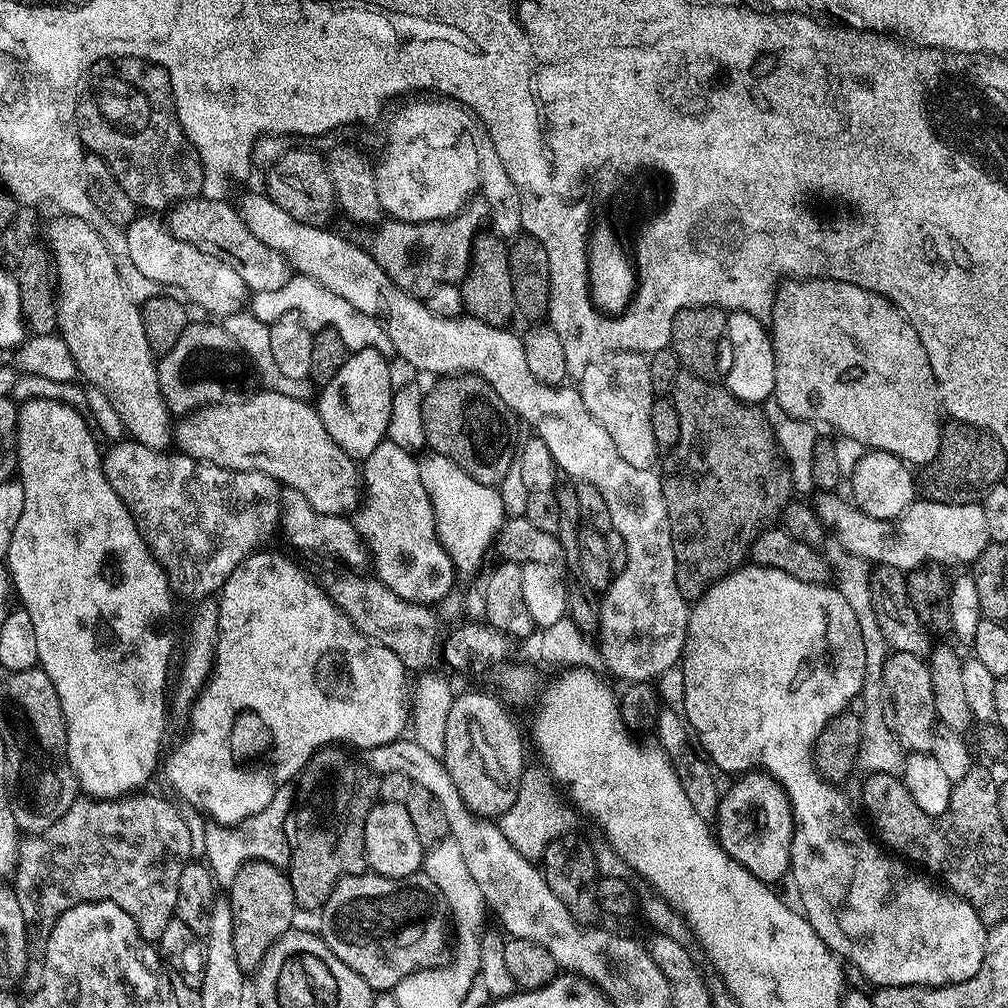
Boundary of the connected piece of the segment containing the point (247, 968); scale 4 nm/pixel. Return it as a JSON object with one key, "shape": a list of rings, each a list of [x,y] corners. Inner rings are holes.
{"shape":[[[253,861],[234,878],[230,886],[232,892],[226,896],[226,903],[232,907],[232,937],[234,938],[234,958],[238,958],[240,971],[255,973],[262,958],[293,927],[292,919],[298,915],[292,881],[281,869],[272,864]]]}

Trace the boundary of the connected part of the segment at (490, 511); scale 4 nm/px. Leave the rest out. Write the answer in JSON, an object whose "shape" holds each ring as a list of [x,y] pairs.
{"shape":[[[428,454],[428,457],[420,460],[420,477],[434,506],[436,529],[440,534],[440,541],[450,554],[452,563],[461,573],[474,571],[479,566],[484,551],[487,548],[489,551],[490,545],[496,539],[496,533],[499,532],[506,519],[499,491],[491,484],[478,482],[478,478],[470,478],[470,474],[466,474],[466,470],[462,470],[462,466],[450,462],[450,458],[435,454]]]}

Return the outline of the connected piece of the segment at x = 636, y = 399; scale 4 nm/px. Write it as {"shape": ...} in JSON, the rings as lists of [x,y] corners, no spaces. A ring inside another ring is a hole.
{"shape":[[[613,350],[597,356],[579,373],[578,391],[586,410],[606,429],[606,434],[618,446],[618,454],[630,462],[630,466],[652,468],[658,449],[654,434],[650,431],[650,406],[654,393],[650,386],[648,356],[643,352]]]}

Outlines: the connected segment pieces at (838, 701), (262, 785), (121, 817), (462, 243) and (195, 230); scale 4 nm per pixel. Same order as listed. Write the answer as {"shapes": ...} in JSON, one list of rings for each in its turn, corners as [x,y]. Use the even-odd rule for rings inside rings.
{"shapes":[[[[751,562],[745,563],[742,568],[735,568],[729,576],[724,576],[718,582],[711,584],[706,594],[702,594],[700,599],[691,605],[688,613],[688,633],[682,657],[683,668],[684,708],[682,707],[682,715],[689,729],[694,733],[695,743],[702,749],[703,755],[721,773],[724,771],[743,774],[763,769],[784,788],[784,793],[787,794],[788,801],[792,804],[794,825],[790,846],[790,881],[792,880],[797,894],[800,895],[801,905],[799,904],[799,907],[802,909],[802,914],[808,919],[810,926],[818,934],[818,938],[826,942],[828,949],[836,953],[841,961],[849,965],[852,963],[876,988],[910,986],[911,984],[919,984],[922,988],[941,988],[944,984],[957,984],[974,978],[974,974],[978,974],[982,966],[982,958],[986,955],[986,942],[988,941],[988,928],[982,922],[982,918],[978,918],[974,906],[970,906],[970,902],[966,902],[961,896],[953,895],[951,891],[945,890],[939,883],[931,884],[927,880],[929,877],[917,871],[911,863],[885,851],[874,839],[865,821],[856,820],[856,812],[852,809],[851,802],[836,789],[839,787],[833,781],[824,779],[816,768],[814,753],[818,734],[822,734],[824,727],[839,712],[845,711],[851,705],[848,703],[852,699],[855,701],[859,697],[866,678],[866,646],[862,646],[862,629],[858,626],[858,618],[854,618],[854,610],[850,610],[839,588],[828,584],[802,582],[798,578],[790,578],[790,574],[782,570],[774,570]]],[[[257,550],[250,553],[230,574],[230,578],[224,580],[224,586],[218,593],[220,609],[218,610],[216,655],[212,662],[210,675],[191,701],[190,711],[187,713],[189,714],[189,732],[185,734],[184,741],[168,757],[165,755],[162,760],[165,782],[190,807],[205,812],[212,819],[209,821],[220,826],[241,824],[243,820],[248,820],[251,816],[257,816],[262,810],[266,810],[266,806],[270,804],[270,798],[274,798],[276,791],[285,787],[293,779],[294,770],[304,768],[308,759],[320,748],[336,746],[340,743],[346,746],[354,744],[361,750],[377,748],[386,742],[401,739],[410,724],[409,673],[404,663],[398,658],[398,654],[394,654],[394,650],[382,646],[377,640],[371,640],[359,632],[350,622],[348,615],[333,602],[331,595],[325,589],[323,592],[290,557],[283,556],[280,552],[268,551]]],[[[87,794],[81,795],[72,803],[70,810],[66,810],[66,814],[62,814],[62,818],[58,818],[58,822],[46,826],[46,830],[25,835],[21,839],[20,853],[16,859],[16,871],[14,873],[14,881],[16,880],[14,891],[18,898],[18,906],[22,906],[22,918],[26,922],[26,934],[28,935],[28,975],[26,980],[29,985],[31,983],[32,986],[39,985],[40,980],[44,977],[46,942],[50,938],[50,930],[54,930],[54,922],[58,922],[58,918],[62,918],[62,914],[66,914],[66,910],[70,910],[74,906],[93,904],[99,900],[114,902],[114,906],[122,906],[122,910],[126,910],[126,914],[130,914],[130,918],[134,918],[138,930],[149,942],[160,941],[162,930],[166,930],[166,922],[174,919],[176,903],[178,902],[178,882],[182,879],[182,870],[193,859],[192,828],[184,821],[183,814],[170,801],[163,800],[160,796],[140,795],[144,794],[117,796],[114,800],[98,800]]],[[[477,194],[463,211],[448,220],[407,224],[391,219],[388,224],[381,223],[378,259],[382,270],[386,270],[388,277],[399,288],[421,298],[427,298],[443,284],[459,285],[472,266],[477,239],[485,231],[488,219],[486,198]]],[[[195,198],[179,205],[176,221],[170,224],[172,233],[182,238],[182,242],[190,242],[190,246],[202,250],[202,254],[210,254],[210,258],[218,258],[218,262],[226,262],[226,266],[230,266],[230,270],[234,270],[234,274],[238,274],[252,292],[278,290],[278,286],[286,286],[290,279],[288,260],[283,253],[256,238],[244,225],[239,211],[228,203],[227,199]]]]}

